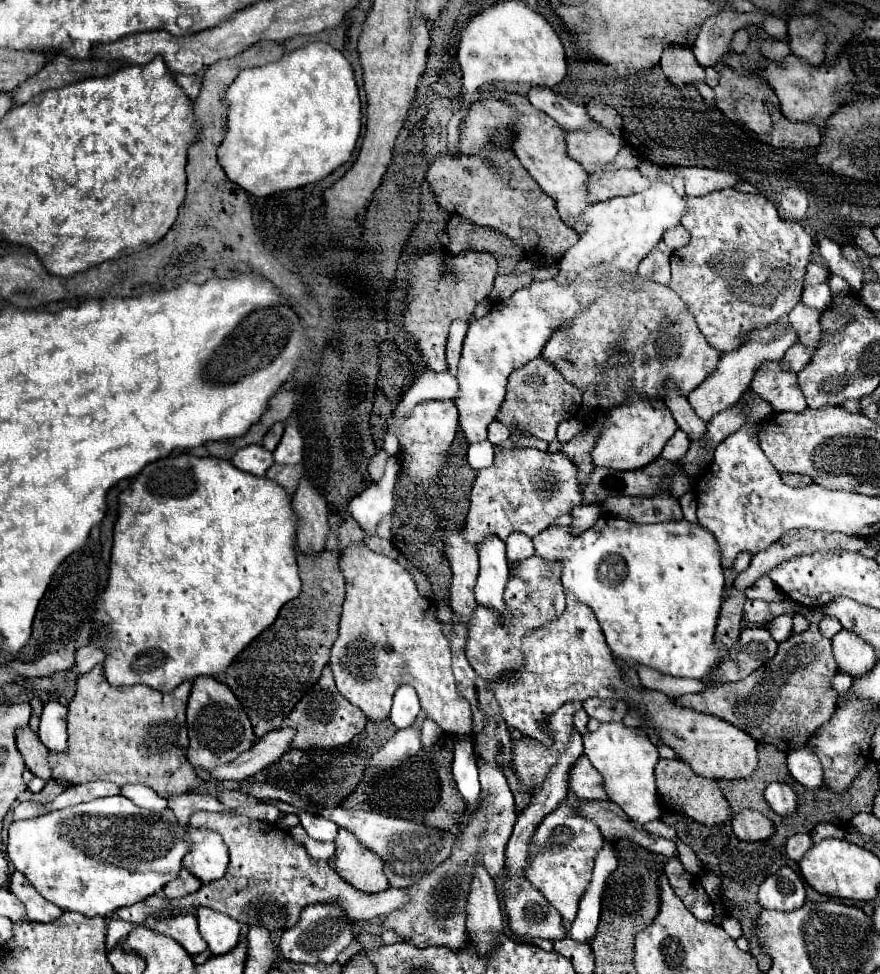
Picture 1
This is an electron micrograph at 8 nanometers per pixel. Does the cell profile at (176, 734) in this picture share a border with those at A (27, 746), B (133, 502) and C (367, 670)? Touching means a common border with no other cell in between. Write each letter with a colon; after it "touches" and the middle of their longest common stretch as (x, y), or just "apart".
A: touches (49, 766)
B: touches (140, 683)
C: apart

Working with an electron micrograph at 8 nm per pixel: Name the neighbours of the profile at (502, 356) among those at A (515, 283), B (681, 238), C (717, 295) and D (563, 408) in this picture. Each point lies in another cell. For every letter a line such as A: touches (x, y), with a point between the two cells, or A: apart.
A: touches (514, 292)
B: touches (669, 228)
C: touches (686, 209)
D: touches (507, 382)

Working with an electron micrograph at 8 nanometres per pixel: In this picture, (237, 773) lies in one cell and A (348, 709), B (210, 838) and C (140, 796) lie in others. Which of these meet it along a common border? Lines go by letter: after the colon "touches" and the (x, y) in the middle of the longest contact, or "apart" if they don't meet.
A: touches (294, 734)
B: apart
C: apart

